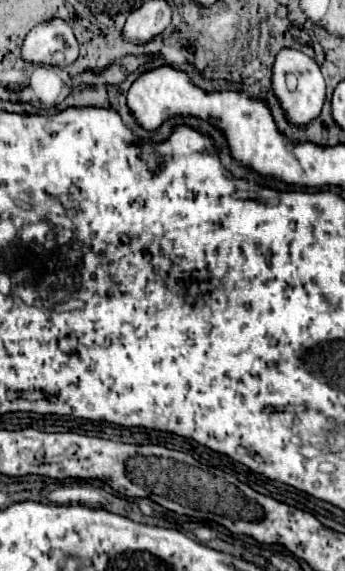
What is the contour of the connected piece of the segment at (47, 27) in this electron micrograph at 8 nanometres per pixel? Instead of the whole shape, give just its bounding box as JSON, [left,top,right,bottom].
[22,19,78,67]

